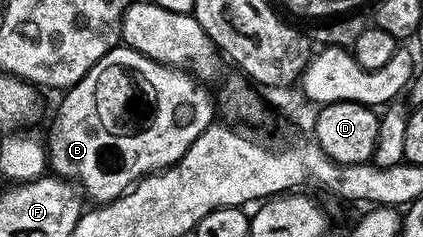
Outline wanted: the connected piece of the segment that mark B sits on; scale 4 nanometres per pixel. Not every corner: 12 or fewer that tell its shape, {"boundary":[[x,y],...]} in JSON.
{"boundary":[[111,48],[62,93],[50,171],[96,205],[217,116],[184,69]]}

